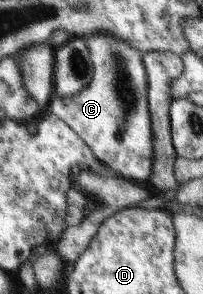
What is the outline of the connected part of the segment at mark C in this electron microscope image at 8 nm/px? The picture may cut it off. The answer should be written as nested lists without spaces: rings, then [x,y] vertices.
[[[93,34],[84,38],[88,43],[90,59],[94,65],[92,78],[76,94],[65,97],[53,95],[49,104],[50,111],[74,129],[103,165],[109,166],[117,175],[125,179],[149,185],[155,173],[157,155],[153,153],[155,133],[153,133],[149,107],[148,89],[151,85],[148,81],[148,72],[141,65],[144,53],[110,34]]]

